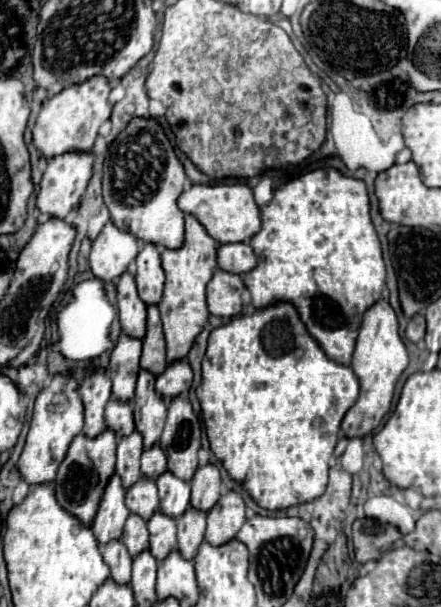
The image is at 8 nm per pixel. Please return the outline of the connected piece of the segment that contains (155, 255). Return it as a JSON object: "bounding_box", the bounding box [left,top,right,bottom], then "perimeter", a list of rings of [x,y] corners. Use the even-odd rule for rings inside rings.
{"bounding_box":[136,243,164,305],"perimeter":[[[144,243],[136,257],[136,285],[138,295],[146,305],[158,303],[164,289],[164,269],[160,265],[160,251],[156,243]]]}

